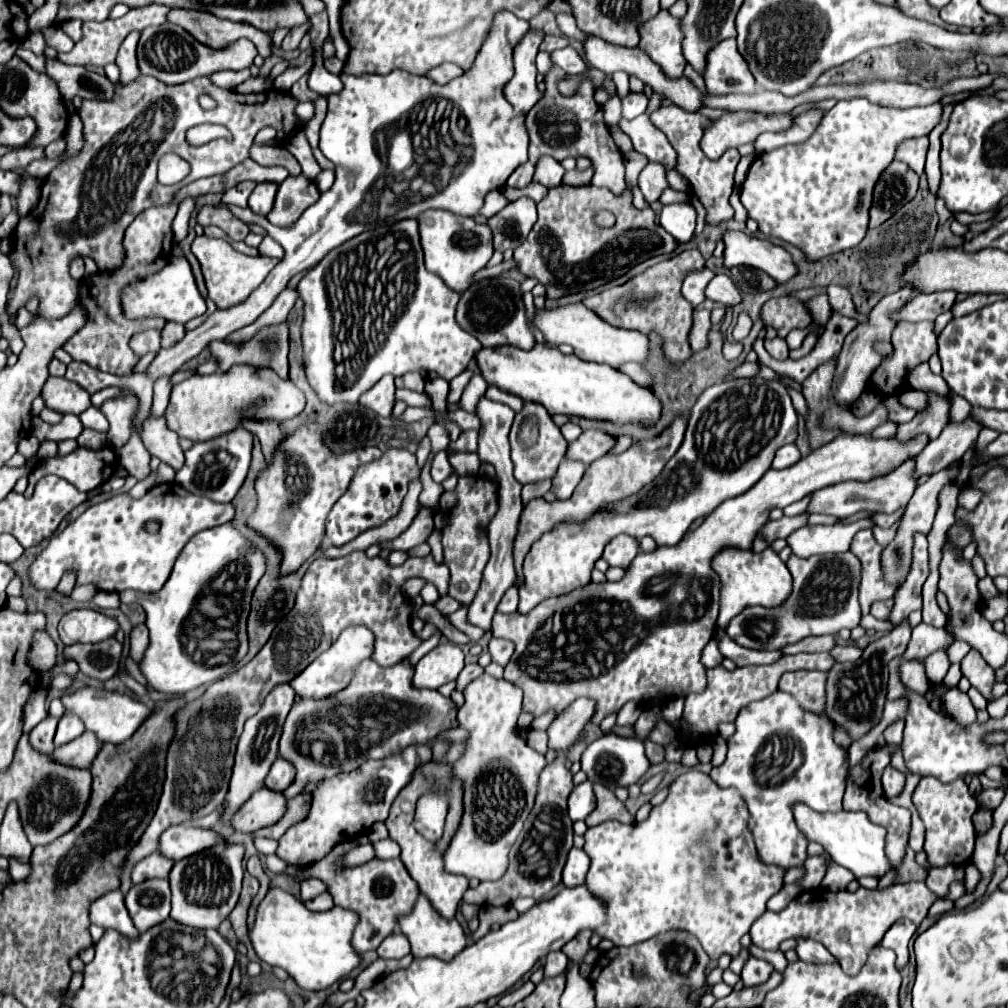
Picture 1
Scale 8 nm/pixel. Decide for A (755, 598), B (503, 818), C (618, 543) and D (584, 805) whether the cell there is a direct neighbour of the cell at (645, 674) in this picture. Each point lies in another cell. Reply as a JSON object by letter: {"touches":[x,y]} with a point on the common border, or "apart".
{"A":{"touches":[719,578]},"B":{"touches":[520,690]},"C":{"touches":[632,561]},"D":"apart"}

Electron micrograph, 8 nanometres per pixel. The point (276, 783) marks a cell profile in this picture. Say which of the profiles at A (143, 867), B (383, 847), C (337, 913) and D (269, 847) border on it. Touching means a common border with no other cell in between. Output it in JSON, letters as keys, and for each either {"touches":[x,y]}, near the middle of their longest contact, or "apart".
{"A":"apart","B":"apart","C":"apart","D":"apart"}

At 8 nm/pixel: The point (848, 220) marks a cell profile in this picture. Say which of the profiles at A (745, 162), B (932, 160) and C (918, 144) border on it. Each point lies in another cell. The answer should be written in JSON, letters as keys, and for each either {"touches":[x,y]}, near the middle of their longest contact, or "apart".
{"A":{"touches":[747,171]},"B":{"touches":[938,123]},"C":{"touches":[907,139]}}

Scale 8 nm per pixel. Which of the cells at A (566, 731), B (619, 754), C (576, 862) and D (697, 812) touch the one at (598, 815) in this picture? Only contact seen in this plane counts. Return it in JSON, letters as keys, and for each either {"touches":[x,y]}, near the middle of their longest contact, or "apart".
{"A":"apart","B":{"touches":[603,785]},"C":"apart","D":{"touches":[613,820]}}

